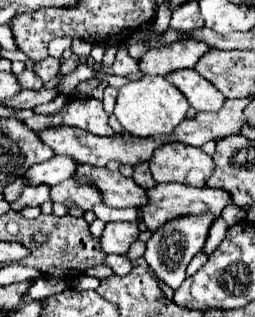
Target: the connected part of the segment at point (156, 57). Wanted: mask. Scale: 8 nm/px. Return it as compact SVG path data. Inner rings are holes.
M196 39L176 41L158 49L150 49L138 61L138 65L144 75L166 75L176 69L192 69L208 49L210 47L206 43Z

